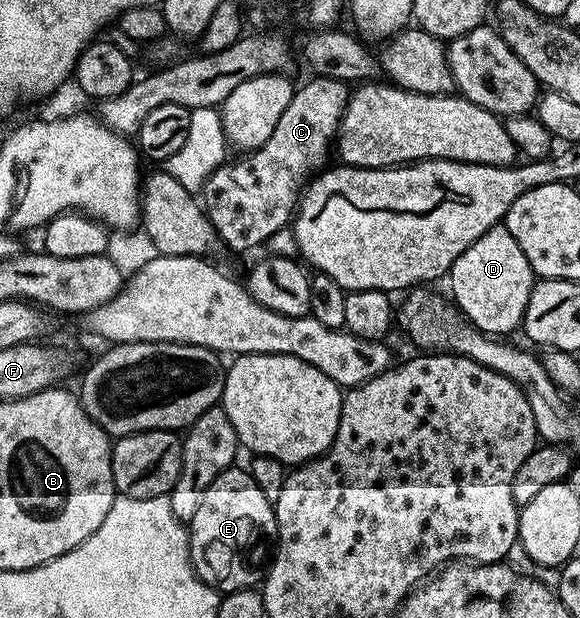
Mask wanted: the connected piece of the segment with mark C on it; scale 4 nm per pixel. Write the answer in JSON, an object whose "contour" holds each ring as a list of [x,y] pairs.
{"contour":[[[326,76],[310,79],[309,83],[304,83],[301,87],[299,84],[293,90],[290,105],[286,105],[282,117],[278,117],[278,125],[274,125],[274,133],[270,133],[270,141],[266,141],[266,145],[262,145],[257,151],[241,154],[236,157],[240,159],[233,163],[232,160],[225,161],[206,181],[202,192],[202,206],[225,248],[228,246],[232,251],[248,251],[259,243],[260,246],[267,244],[271,235],[289,226],[310,176],[325,166],[324,151],[333,150],[334,140],[340,134],[340,118],[348,104],[350,87],[349,84]]]}

